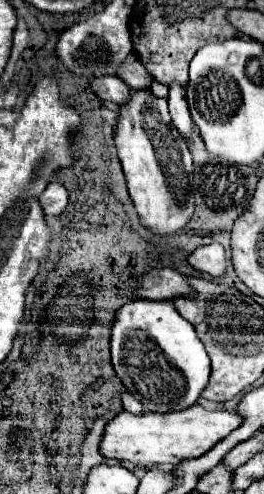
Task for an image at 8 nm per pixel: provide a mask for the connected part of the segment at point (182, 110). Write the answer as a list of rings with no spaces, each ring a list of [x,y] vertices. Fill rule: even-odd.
[[[173,82],[171,88],[169,88],[167,100],[169,100],[169,112],[171,112],[171,118],[173,118],[173,124],[183,134],[183,138],[187,140],[193,132],[193,120],[191,120],[187,100],[185,100],[185,88],[179,86],[177,82]]]

